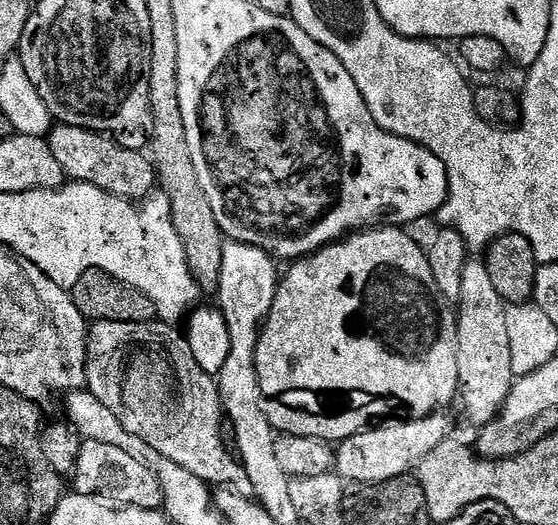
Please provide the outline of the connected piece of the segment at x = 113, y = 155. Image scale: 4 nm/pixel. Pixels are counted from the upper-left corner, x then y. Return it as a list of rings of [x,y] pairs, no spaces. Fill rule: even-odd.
[[[59,123],[47,134],[45,140],[53,151],[53,159],[61,163],[64,174],[71,181],[84,181],[96,185],[106,193],[124,197],[132,203],[138,202],[140,200],[138,197],[150,198],[151,188],[156,188],[157,174],[154,164],[140,150],[126,149],[124,145],[119,145],[114,139],[102,133]]]

